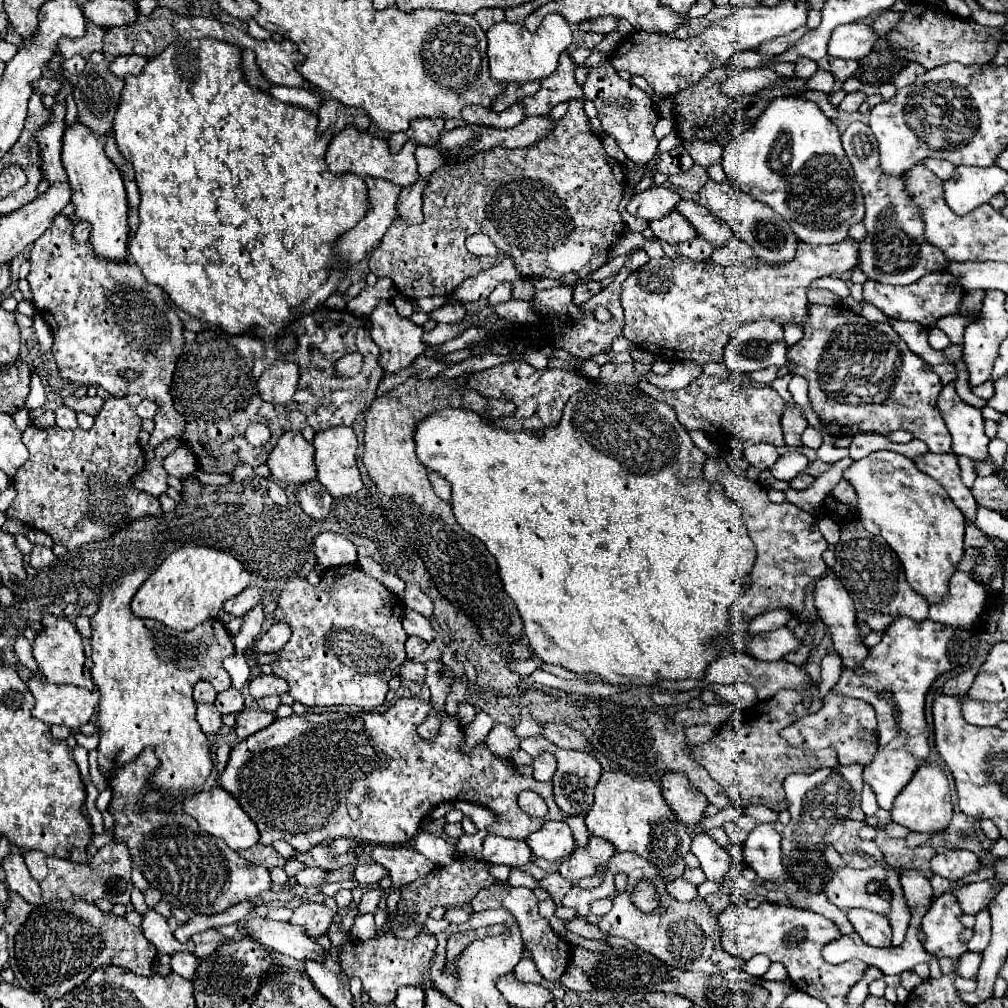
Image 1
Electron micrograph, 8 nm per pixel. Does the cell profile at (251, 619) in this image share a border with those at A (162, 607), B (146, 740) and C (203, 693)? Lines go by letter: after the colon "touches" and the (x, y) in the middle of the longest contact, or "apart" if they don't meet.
A: apart
B: touches (233, 645)
C: apart

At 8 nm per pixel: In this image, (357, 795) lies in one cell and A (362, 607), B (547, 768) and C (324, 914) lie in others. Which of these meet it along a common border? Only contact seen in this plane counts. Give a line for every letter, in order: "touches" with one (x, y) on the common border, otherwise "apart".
A: touches (364, 710)
B: touches (538, 780)
C: apart

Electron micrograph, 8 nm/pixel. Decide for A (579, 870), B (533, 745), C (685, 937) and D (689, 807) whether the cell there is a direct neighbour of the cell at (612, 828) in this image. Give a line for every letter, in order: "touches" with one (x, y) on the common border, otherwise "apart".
A: touches (605, 839)
B: touches (593, 794)
C: touches (646, 859)
D: touches (670, 806)

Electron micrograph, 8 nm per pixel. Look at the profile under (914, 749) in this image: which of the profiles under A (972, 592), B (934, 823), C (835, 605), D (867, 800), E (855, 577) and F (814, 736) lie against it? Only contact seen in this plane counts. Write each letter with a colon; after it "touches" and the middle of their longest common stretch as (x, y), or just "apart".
A: touches (948, 624)
B: touches (907, 783)
C: touches (859, 665)
D: touches (873, 794)
E: touches (911, 618)
F: touches (875, 718)

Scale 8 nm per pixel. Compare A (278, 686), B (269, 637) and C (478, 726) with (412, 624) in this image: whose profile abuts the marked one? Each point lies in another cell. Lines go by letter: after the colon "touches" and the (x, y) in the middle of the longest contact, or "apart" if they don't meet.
A: apart
B: apart
C: apart

